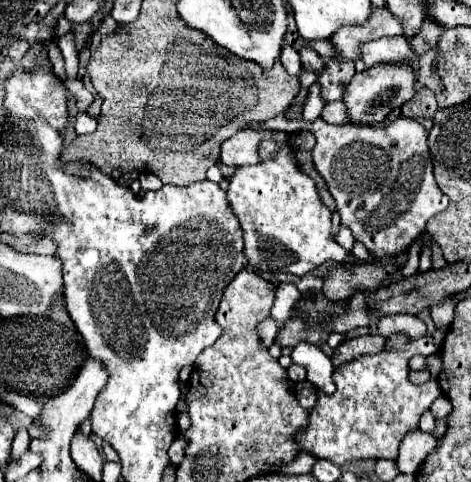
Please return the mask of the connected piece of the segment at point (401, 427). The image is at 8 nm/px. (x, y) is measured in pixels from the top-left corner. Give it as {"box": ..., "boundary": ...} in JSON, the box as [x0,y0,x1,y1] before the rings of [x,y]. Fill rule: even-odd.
{"box":[296,334,442,466],"boundary":[[[394,334],[388,338],[386,350],[374,356],[362,356],[350,364],[334,370],[336,392],[326,396],[318,394],[316,406],[310,410],[310,426],[296,436],[298,444],[306,452],[314,452],[318,458],[326,458],[338,466],[360,458],[388,458],[398,456],[402,438],[418,428],[418,420],[424,410],[442,394],[436,380],[426,384],[412,384],[408,380],[410,356],[436,354],[438,348],[432,336],[418,340],[406,334]]]}

